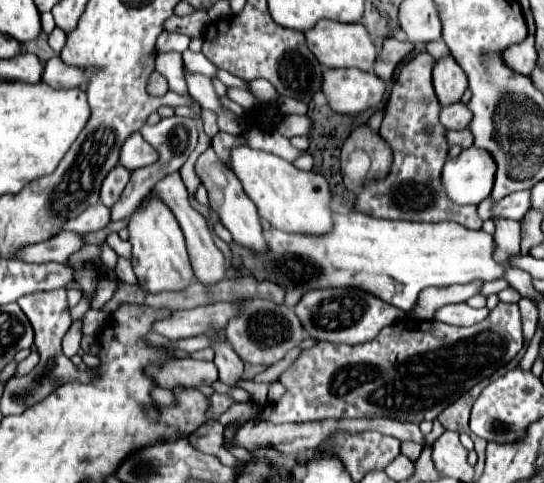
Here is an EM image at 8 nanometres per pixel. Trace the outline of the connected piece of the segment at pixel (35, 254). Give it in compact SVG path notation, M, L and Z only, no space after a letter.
M62 231L58 237L52 237L50 241L28 245L28 249L22 249L18 253L18 259L26 261L26 263L48 263L48 261L66 263L68 255L78 251L82 247L82 243L84 243L82 233Z

